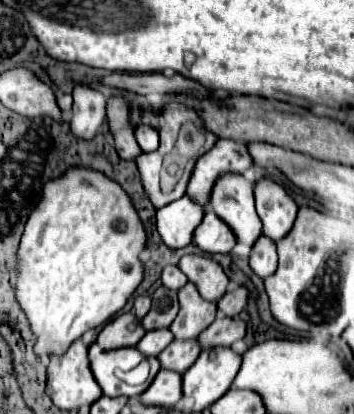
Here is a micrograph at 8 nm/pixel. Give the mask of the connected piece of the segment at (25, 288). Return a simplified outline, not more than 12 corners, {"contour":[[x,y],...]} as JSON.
{"contour":[[114,179],[44,183],[16,297],[42,359],[142,283],[146,229]]}

